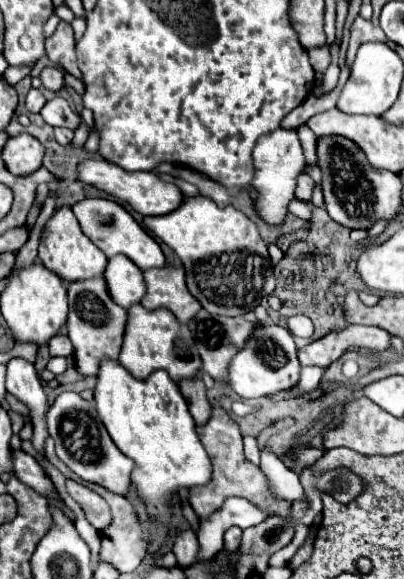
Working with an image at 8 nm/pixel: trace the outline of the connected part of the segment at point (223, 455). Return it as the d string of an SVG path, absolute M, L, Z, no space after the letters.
M212 407L212 415L208 419L206 425L198 425L196 427L198 439L204 445L208 457L212 459L212 479L208 485L202 487L192 487L188 501L192 505L192 509L196 511L198 517L208 517L208 513L212 513L214 509L218 509L224 499L228 497L244 497L250 503L254 503L256 507L260 507L262 511L266 511L268 517L288 517L290 515L290 507L292 503L286 499L278 499L274 501L274 495L268 487L268 479L262 473L260 467L252 465L246 457L244 457L244 449L242 449L242 433L238 429L238 425L230 419L228 411L222 407Z

